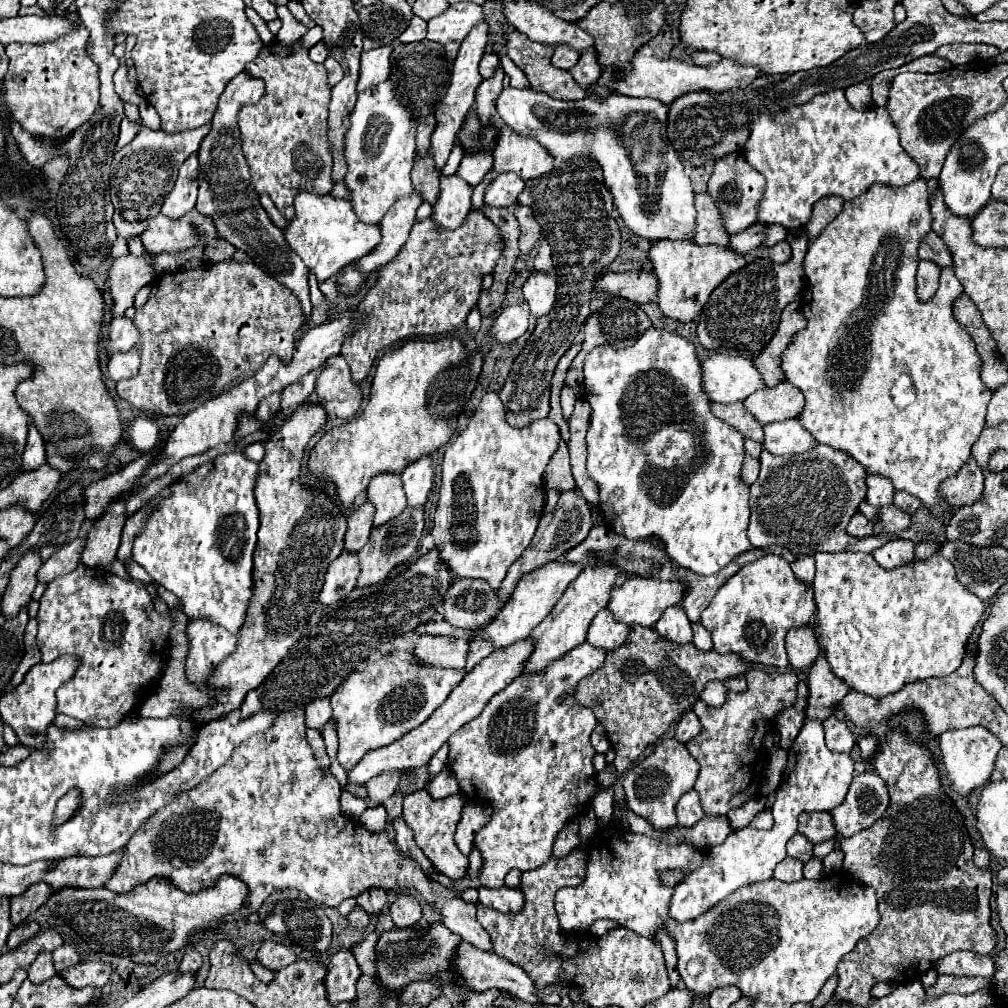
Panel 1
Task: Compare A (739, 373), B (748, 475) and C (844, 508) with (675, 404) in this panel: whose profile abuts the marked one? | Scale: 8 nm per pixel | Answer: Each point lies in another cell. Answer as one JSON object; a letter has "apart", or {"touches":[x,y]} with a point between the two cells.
{"A":{"touches":[701,383]},"B":{"touches":[739,473]},"C":{"touches":[749,519]}}

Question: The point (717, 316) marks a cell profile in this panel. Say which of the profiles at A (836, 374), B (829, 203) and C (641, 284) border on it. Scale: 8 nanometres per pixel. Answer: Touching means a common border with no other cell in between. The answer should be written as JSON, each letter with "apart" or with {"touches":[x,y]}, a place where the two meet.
{"A":{"touches":[804,273]},"B":{"touches":[806,236]},"C":"apart"}

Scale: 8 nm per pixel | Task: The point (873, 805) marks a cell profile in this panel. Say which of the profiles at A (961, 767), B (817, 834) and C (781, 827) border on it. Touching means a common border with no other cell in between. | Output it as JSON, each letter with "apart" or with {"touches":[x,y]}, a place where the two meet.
{"A":"apart","B":{"touches":[833,822]},"C":{"touches":[845,796]}}

